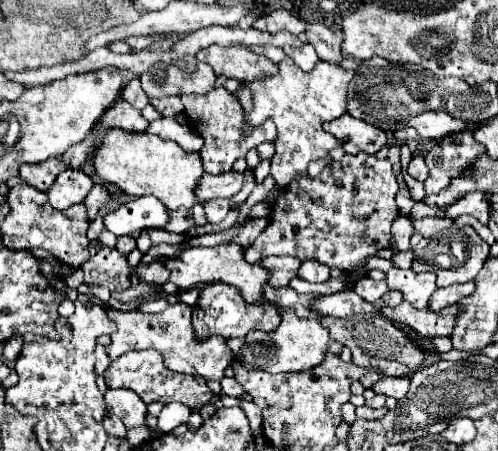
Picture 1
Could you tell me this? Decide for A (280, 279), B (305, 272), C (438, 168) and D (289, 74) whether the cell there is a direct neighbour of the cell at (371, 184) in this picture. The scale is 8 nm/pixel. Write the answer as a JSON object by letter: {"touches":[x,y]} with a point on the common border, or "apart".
{"A":{"touches":[281,256]},"B":{"touches":[317,262]},"C":"apart","D":{"touches":[293,178]}}

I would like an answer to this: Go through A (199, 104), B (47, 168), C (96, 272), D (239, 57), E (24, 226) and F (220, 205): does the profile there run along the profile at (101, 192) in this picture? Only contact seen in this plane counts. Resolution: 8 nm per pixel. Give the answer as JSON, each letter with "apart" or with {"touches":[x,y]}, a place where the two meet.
{"A":"apart","B":"apart","C":"apart","D":"apart","E":{"touches":[86,212]},"F":"apart"}

